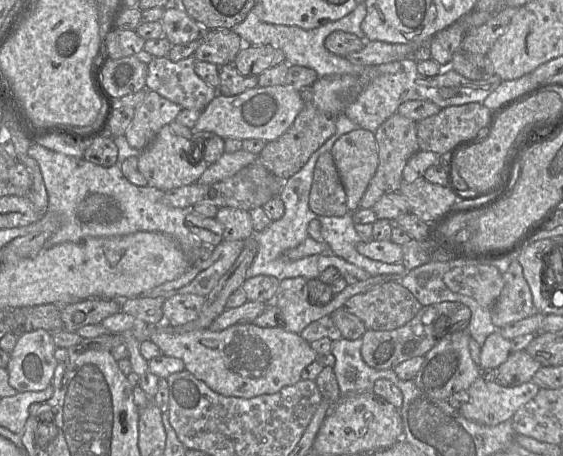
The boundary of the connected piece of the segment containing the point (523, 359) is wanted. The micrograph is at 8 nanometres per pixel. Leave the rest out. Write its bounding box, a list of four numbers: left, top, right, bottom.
[496,350,541,387]

